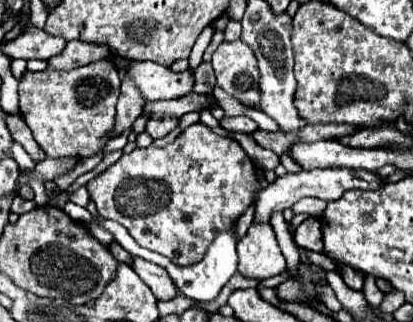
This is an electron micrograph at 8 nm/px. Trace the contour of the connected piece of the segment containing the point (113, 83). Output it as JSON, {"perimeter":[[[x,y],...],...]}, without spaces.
{"perimeter":[[[98,60],[76,70],[54,70],[26,72],[20,80],[20,116],[32,130],[34,140],[46,152],[48,158],[90,158],[104,150],[106,136],[114,130],[116,102],[120,96],[120,76],[116,66],[108,60]]]}

